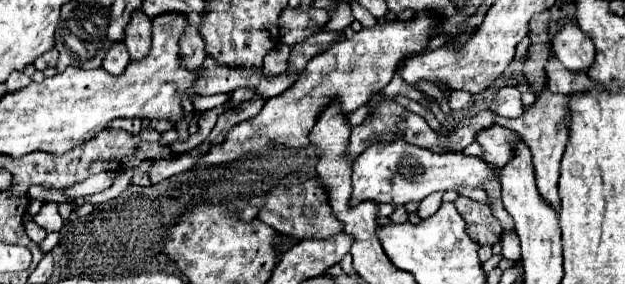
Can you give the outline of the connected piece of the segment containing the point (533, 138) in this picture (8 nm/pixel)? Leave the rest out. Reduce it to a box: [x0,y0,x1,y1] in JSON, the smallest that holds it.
[494,89,568,211]

